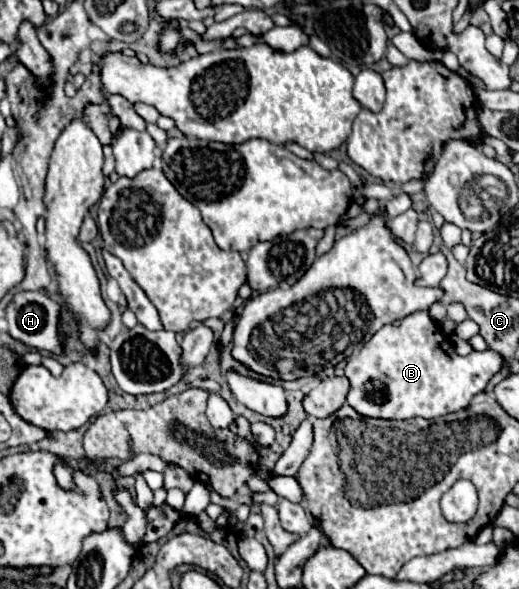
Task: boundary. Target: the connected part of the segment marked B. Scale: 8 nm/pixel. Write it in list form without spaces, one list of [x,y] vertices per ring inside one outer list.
[[[419,312],[403,318],[399,326],[383,326],[359,352],[347,358],[345,376],[351,384],[347,404],[367,418],[439,418],[465,408],[475,394],[485,390],[501,366],[503,358],[491,350],[459,356],[447,342],[443,328],[427,312]]]

